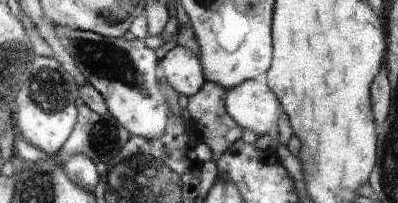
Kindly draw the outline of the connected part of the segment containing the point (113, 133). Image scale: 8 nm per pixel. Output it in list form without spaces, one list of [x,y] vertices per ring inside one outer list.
[[[80,97],[75,103],[78,120],[56,158],[64,164],[71,156],[84,155],[95,165],[107,163],[130,138],[128,130],[116,119],[105,120],[90,110]]]

